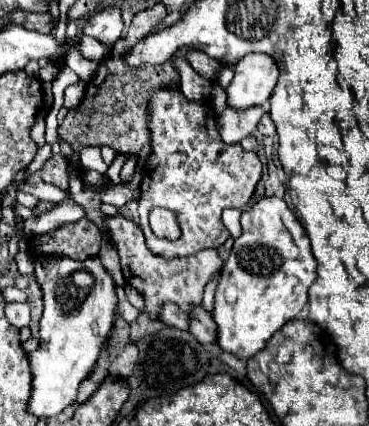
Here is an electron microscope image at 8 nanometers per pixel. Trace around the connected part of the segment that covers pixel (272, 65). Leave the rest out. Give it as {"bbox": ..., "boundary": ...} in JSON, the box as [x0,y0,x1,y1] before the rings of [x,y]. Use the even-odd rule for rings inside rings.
{"bbox":[226,53,278,109],"boundary":[[[248,53],[236,63],[236,75],[226,89],[228,105],[246,109],[264,105],[278,81],[278,65],[266,53]]]}

